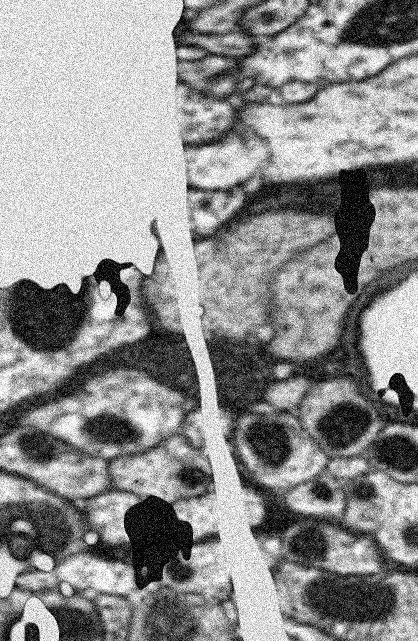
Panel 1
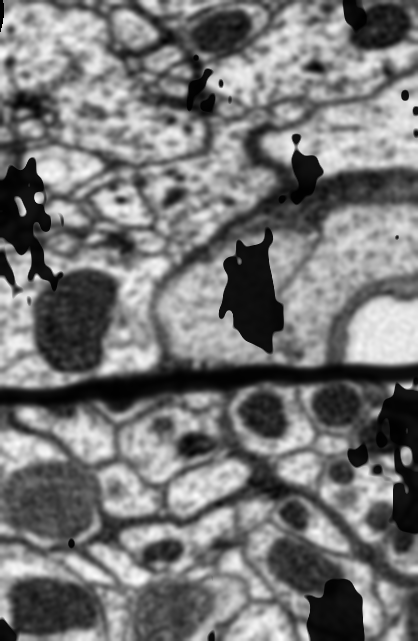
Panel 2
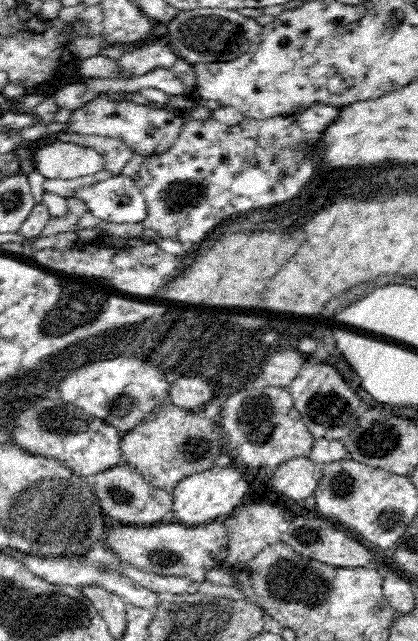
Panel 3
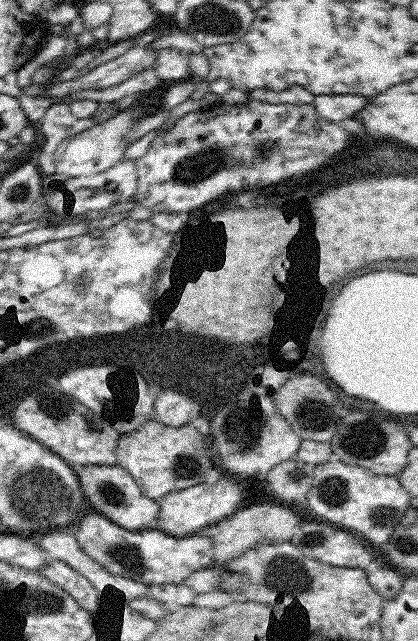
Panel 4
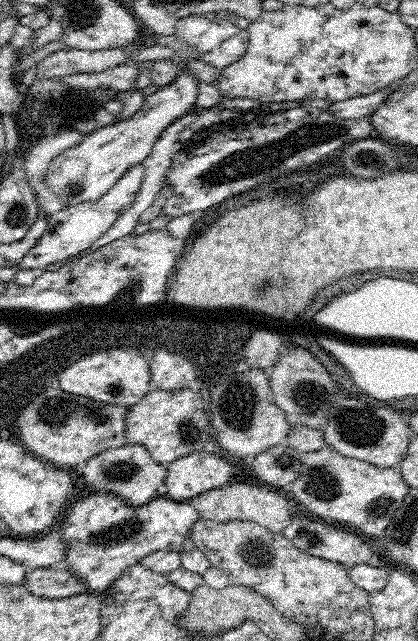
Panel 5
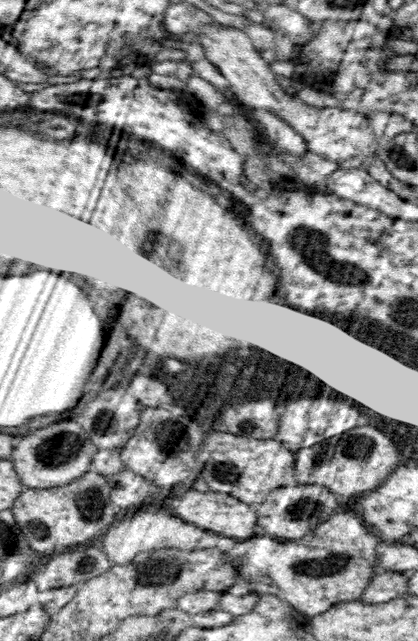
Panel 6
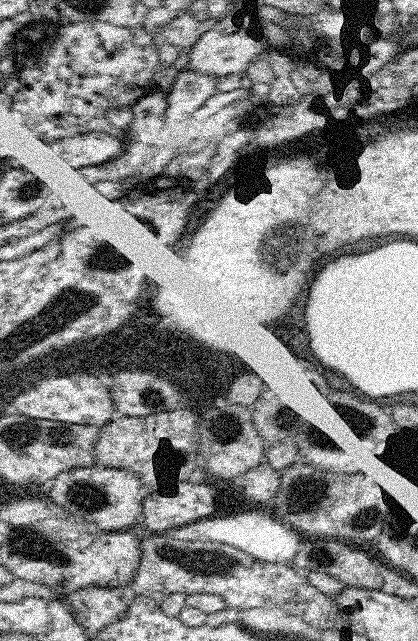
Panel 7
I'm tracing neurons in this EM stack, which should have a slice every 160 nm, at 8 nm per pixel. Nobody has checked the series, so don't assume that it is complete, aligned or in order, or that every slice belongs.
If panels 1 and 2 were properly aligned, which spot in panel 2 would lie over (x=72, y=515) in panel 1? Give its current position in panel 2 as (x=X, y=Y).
(x=91, y=490)

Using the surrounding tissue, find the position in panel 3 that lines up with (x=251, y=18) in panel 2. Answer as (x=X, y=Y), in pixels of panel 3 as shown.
(x=256, y=25)

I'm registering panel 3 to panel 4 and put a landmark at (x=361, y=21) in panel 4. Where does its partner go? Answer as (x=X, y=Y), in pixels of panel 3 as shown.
(x=366, y=22)

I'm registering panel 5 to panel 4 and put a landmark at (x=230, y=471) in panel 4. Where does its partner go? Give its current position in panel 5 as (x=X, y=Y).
(x=225, y=451)

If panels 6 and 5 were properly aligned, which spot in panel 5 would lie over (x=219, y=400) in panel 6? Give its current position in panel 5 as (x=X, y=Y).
(x=196, y=341)

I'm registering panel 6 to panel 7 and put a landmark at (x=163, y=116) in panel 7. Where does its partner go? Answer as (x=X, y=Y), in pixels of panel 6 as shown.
(x=274, y=111)

